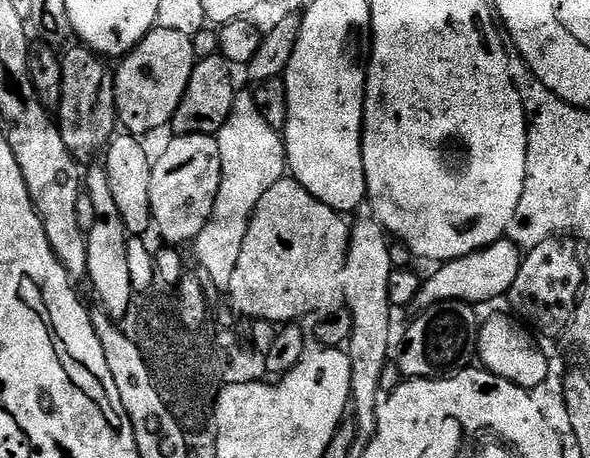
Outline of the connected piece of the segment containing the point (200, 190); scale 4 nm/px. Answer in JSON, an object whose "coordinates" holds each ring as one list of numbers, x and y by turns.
{"coordinates":[[217,135,213,136,174,136,171,144,153,161,150,170,150,219,153,227,163,236,170,246,189,245,204,230,210,221,212,206,222,181,220,166,220,146]]}

